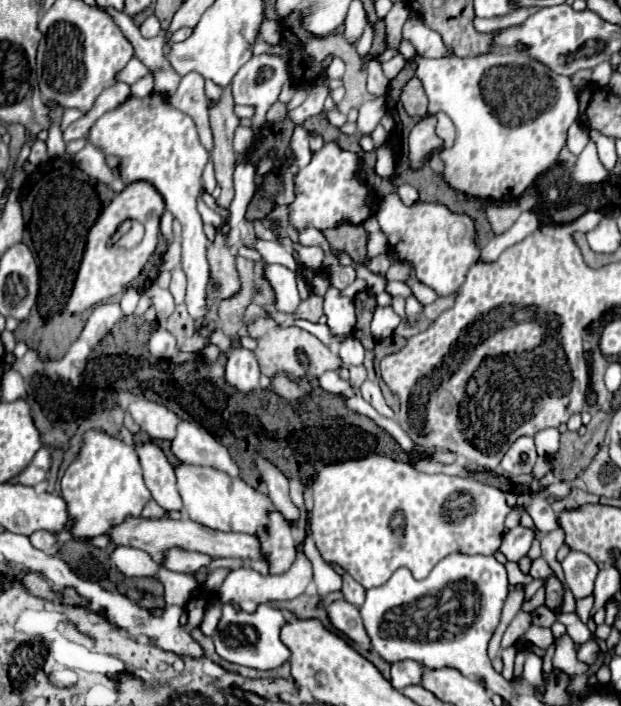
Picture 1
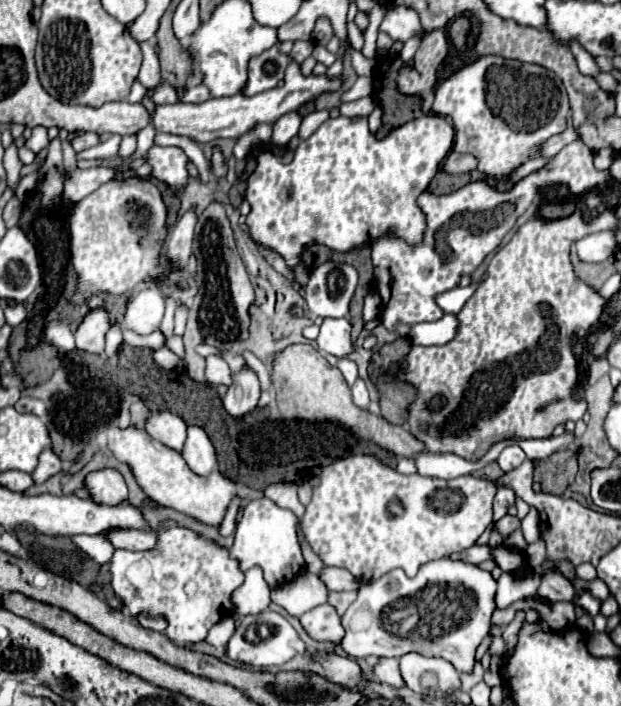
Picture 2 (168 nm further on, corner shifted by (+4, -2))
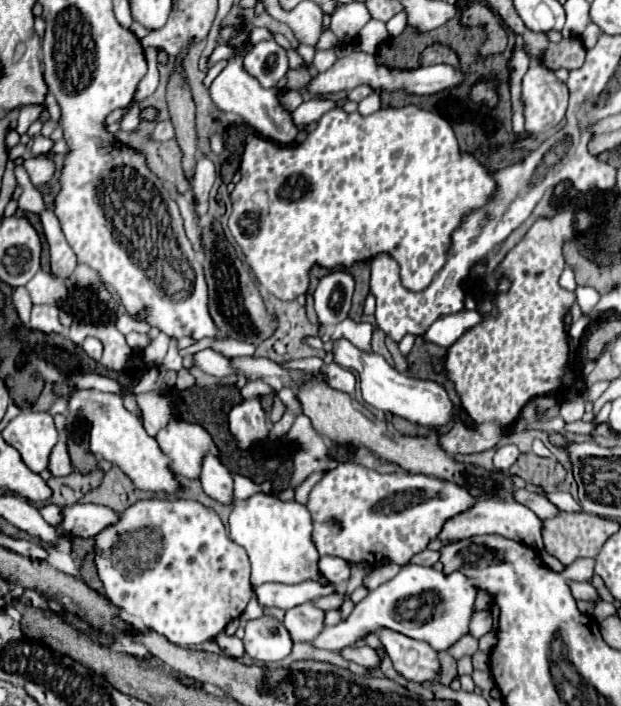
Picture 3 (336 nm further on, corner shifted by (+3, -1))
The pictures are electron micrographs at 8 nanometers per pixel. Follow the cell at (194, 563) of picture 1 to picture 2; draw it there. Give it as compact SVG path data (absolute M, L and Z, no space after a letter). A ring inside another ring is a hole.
M106 529L100 535L104 535L114 547L124 547L130 551L146 551L156 543L154 533L144 529Z

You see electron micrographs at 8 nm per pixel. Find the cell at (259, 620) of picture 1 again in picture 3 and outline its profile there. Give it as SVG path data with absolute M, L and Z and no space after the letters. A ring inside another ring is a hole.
M263 616L245 624L245 656L257 662L279 662L291 654L293 640L281 620L275 616Z

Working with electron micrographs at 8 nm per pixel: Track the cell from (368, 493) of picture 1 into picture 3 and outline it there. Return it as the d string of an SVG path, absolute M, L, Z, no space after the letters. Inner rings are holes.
M347 460L329 470L311 490L307 510L313 518L313 544L321 556L337 556L349 564L369 562L377 568L383 564L381 558L399 566L409 564L415 554L427 550L429 542L437 538L447 518L475 504L477 498L455 482L409 472L379 474Z

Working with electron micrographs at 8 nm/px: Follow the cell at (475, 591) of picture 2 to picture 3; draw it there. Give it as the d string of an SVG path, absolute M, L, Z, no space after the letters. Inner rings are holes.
M407 564L395 578L371 590L361 602L357 602L345 620L341 620L337 626L323 628L323 632L313 640L313 646L341 652L345 646L355 646L369 634L377 634L379 630L389 628L413 640L423 640L433 646L433 650L443 652L469 634L477 594L477 586L473 586L459 570L453 574L443 574L435 568ZM403 610L407 610L405 618Z

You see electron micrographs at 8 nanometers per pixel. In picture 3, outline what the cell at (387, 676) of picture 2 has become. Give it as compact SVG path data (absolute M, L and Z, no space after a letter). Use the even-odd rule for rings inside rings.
M367 644L361 646L361 648L345 648L341 654L343 654L343 658L353 660L353 662L357 662L363 668L369 668L369 670L381 666L381 658L379 658L377 650L371 648L371 646L367 646Z

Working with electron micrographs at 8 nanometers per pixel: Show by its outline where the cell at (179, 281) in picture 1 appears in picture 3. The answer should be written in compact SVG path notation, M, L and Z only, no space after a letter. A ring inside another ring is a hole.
M201 158L195 166L195 174L193 174L193 212L195 212L195 222L199 224L201 216L207 212L207 204L209 204L209 192L211 186L215 182L215 166L211 160Z

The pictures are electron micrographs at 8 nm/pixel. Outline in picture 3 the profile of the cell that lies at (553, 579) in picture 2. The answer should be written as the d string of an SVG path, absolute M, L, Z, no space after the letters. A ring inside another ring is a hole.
M569 582L569 588L575 600L597 600L597 592L591 582Z

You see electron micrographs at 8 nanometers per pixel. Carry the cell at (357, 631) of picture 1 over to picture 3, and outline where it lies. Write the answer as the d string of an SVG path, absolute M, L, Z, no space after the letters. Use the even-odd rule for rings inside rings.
M307 602L287 610L283 624L295 642L313 642L325 626L325 610Z

